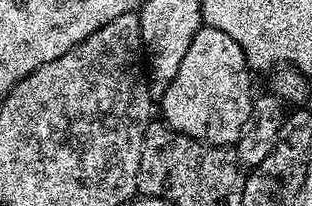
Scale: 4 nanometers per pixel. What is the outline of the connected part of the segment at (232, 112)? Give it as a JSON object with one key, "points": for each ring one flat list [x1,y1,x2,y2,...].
{"points":[[201,26,182,57,182,65,174,73,174,79,159,96,158,111,163,122,186,137,194,137,215,147,231,148,240,139,242,125,250,117,254,90,253,72,246,61,246,53,234,37,222,33,222,29]]}

